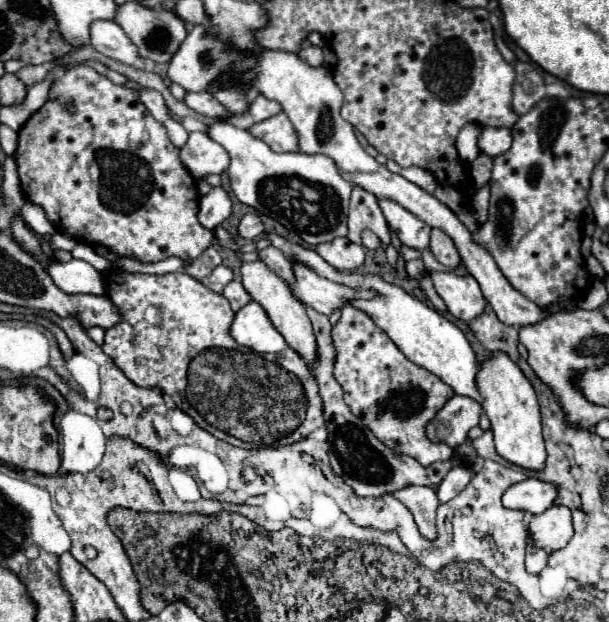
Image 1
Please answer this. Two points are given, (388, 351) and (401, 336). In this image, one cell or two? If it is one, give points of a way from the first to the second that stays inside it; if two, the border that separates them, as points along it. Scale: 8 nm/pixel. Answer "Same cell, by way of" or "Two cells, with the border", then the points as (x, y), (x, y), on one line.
Two cells, with the border (368, 315), (388, 334), (392, 342), (398, 346), (410, 362), (414, 362), (414, 364), (426, 369)

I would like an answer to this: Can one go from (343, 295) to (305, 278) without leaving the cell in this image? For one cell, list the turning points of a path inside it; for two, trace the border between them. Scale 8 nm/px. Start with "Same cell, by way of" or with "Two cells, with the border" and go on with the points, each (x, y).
Same cell, by way of (324, 284)

